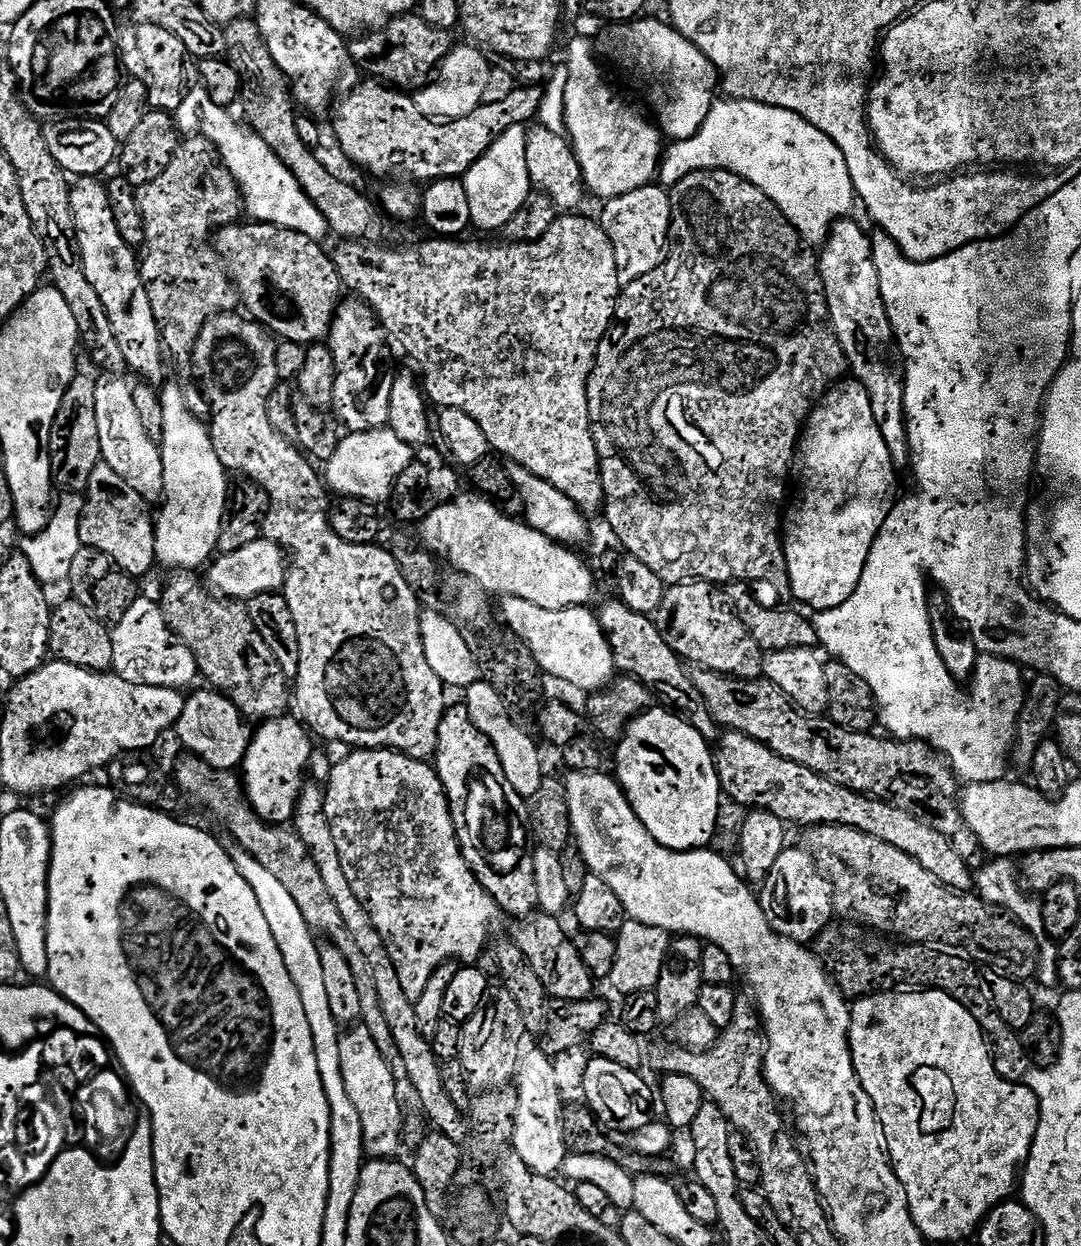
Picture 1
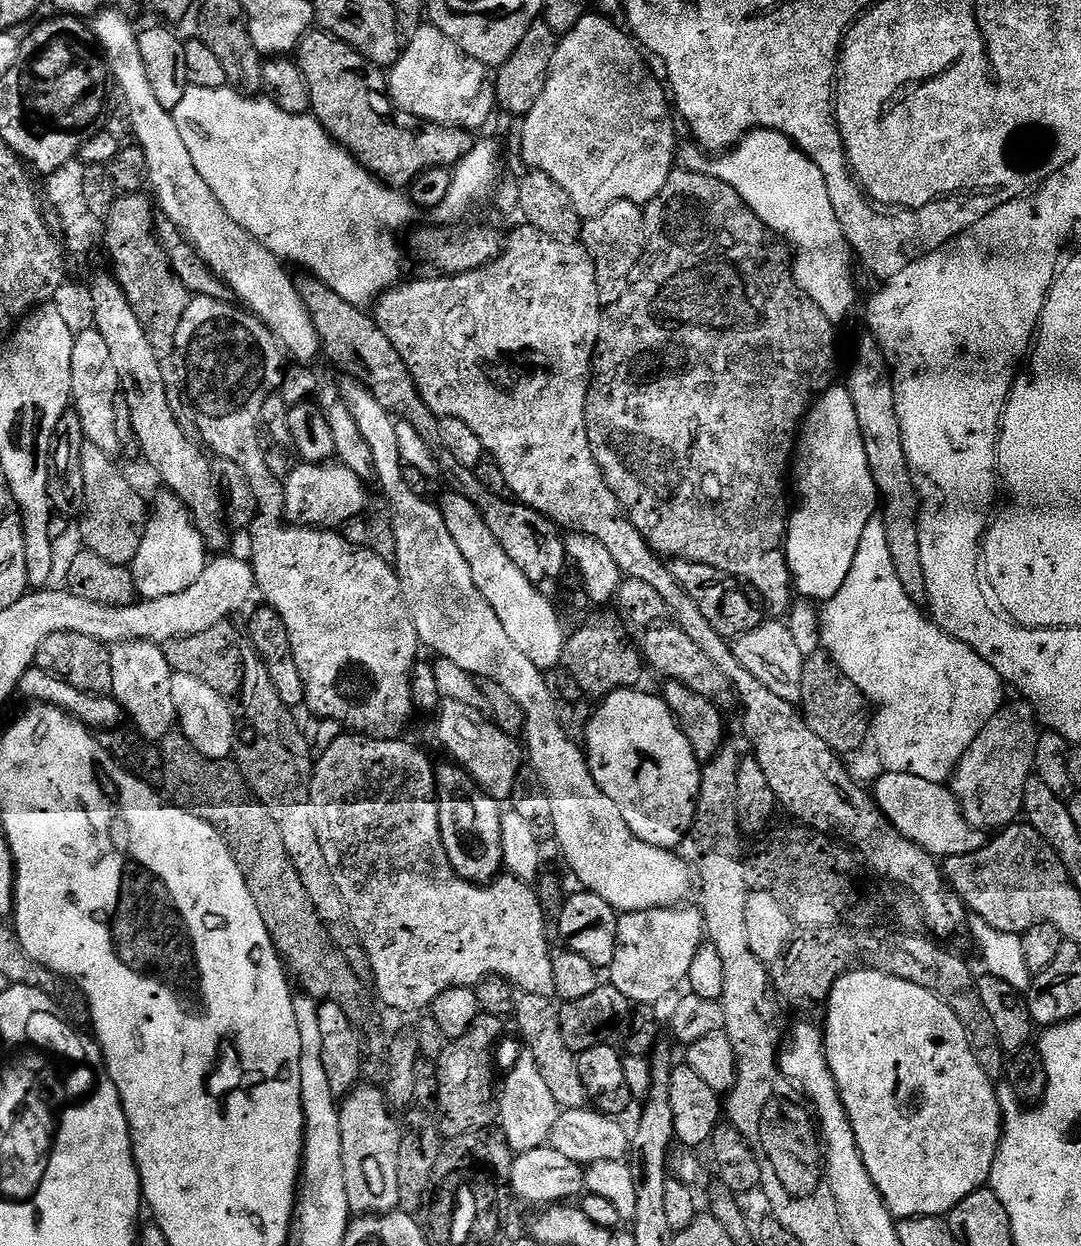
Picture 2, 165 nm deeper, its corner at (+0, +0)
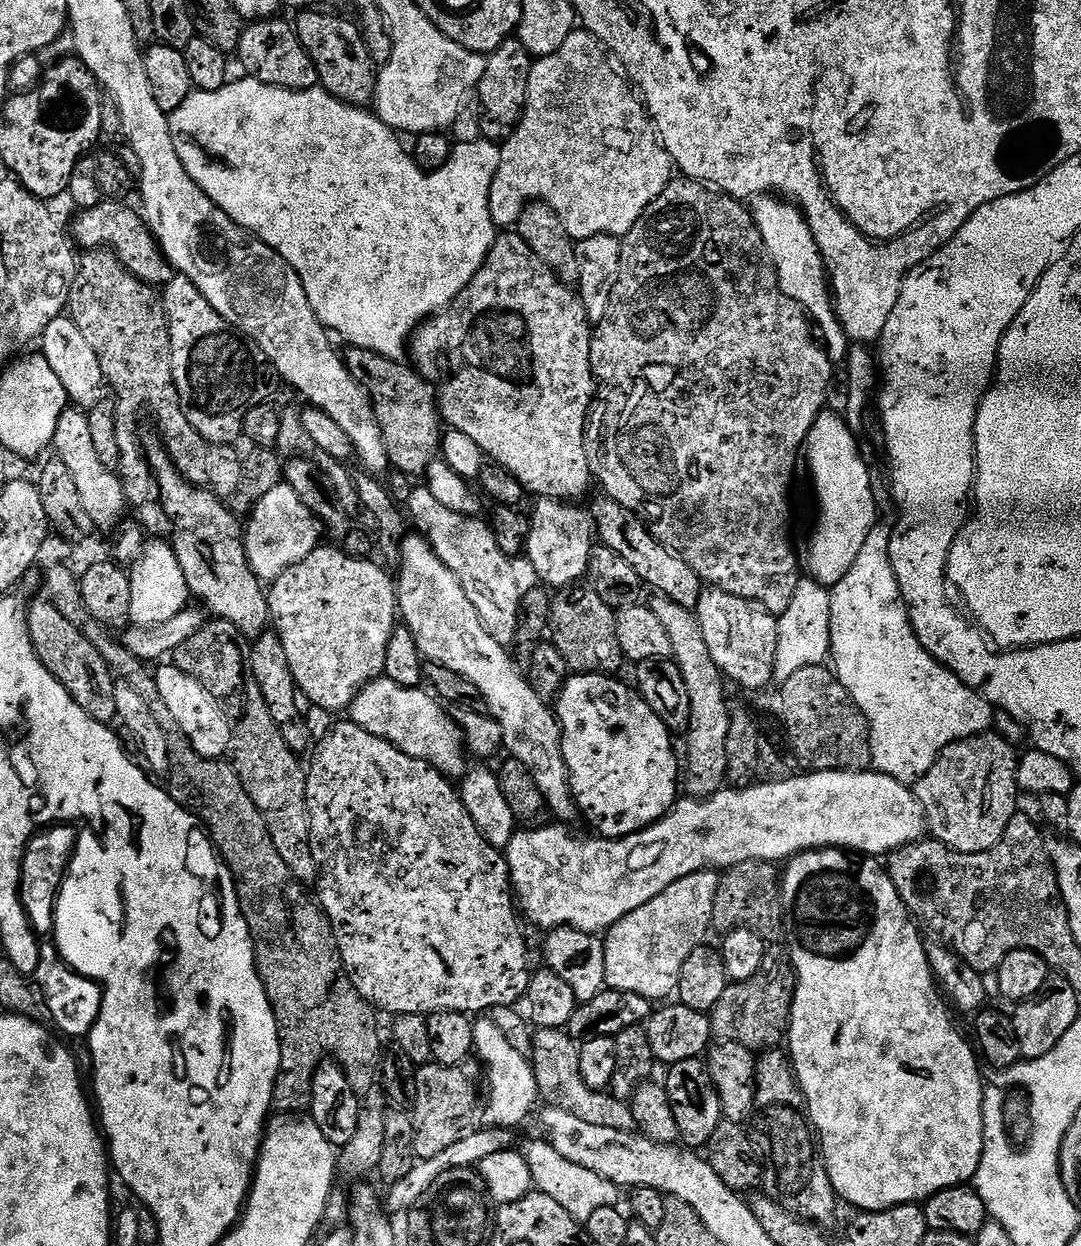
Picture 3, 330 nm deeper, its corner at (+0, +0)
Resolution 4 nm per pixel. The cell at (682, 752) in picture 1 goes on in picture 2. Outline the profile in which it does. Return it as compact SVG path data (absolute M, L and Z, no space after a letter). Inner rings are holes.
M623 688L617 692L612 692L611 695L603 697L599 701L600 709L596 708L591 713L591 719L586 724L586 729L588 729L588 744L586 743L588 769L592 771L592 777L600 789L618 805L626 826L630 826L630 830L638 839L655 848L676 850L679 849L679 844L687 838L688 831L694 828L698 820L698 805L702 800L702 764L701 761L696 761L698 759L698 753L693 748L692 741L688 740L686 734L680 729L680 724L676 721L675 714L668 708L665 700L659 695L651 696L648 692L640 691L636 688Z

